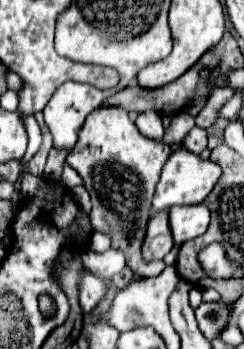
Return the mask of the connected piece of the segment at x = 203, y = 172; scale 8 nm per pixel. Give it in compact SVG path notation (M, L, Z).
M186 148L174 150L162 168L162 176L160 176L160 182L156 184L152 208L154 208L154 212L160 212L160 210L172 208L172 206L202 204L204 198L214 188L214 184L218 182L218 178L220 178L220 166L216 166L214 162L206 162L200 156L186 152Z

